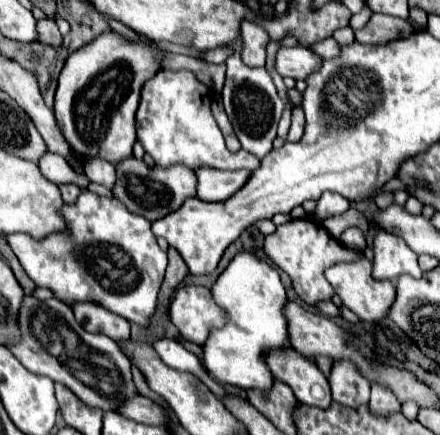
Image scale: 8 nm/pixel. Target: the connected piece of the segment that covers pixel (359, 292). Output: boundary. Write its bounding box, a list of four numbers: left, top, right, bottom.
[325,258,395,322]

